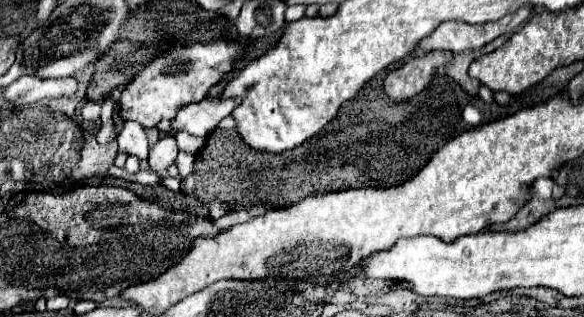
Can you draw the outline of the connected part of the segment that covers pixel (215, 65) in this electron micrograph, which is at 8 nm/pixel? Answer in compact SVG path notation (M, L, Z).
M224 39L170 49L168 53L156 57L144 71L140 71L124 87L120 99L122 119L138 121L142 127L156 127L156 123L162 119L174 119L182 107L202 101L208 89L216 85L232 69L232 63L242 53L244 53L242 47Z

